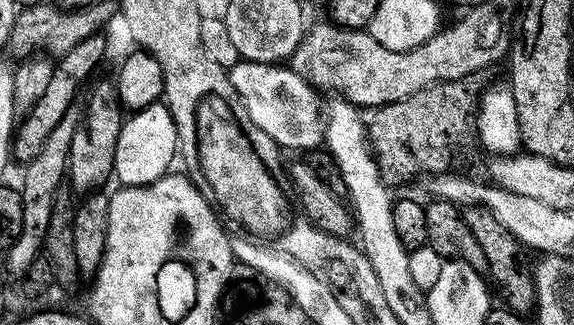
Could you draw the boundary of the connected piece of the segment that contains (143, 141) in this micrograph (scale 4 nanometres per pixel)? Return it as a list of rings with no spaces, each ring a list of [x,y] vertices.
[[[163,101],[151,102],[146,108],[129,113],[124,119],[124,127],[118,132],[118,144],[114,148],[112,172],[115,181],[120,181],[119,185],[121,187],[145,186],[154,180],[163,178],[165,174],[173,169],[172,161],[176,158],[176,146],[178,146],[178,139],[175,121]]]

